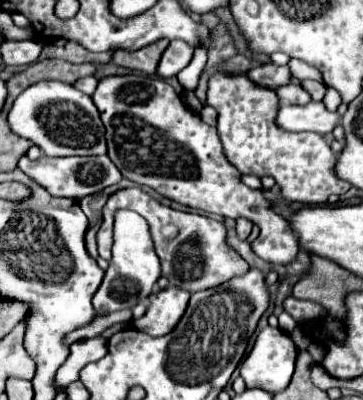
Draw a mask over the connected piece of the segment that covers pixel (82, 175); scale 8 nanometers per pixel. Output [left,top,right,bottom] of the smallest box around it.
[20,156,122,200]

